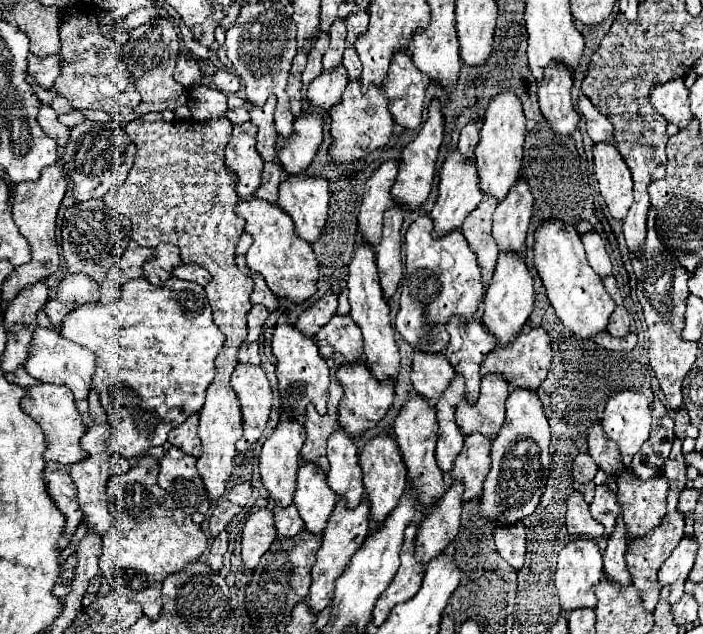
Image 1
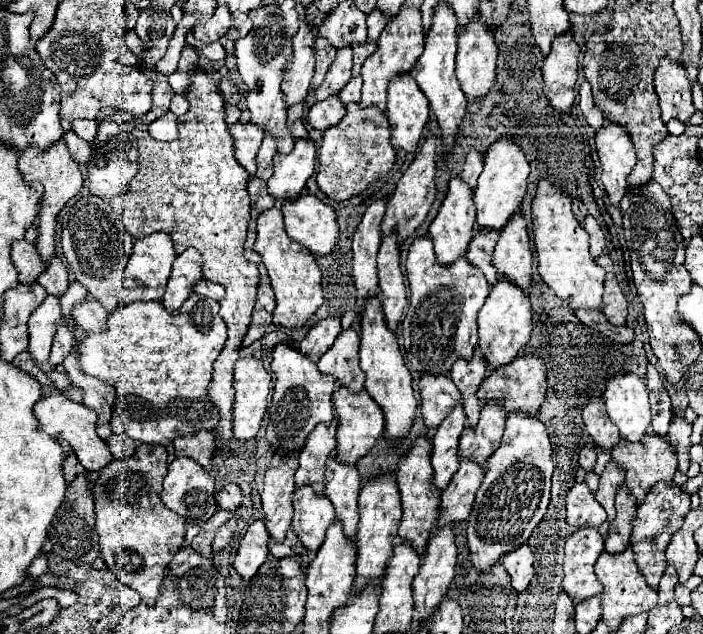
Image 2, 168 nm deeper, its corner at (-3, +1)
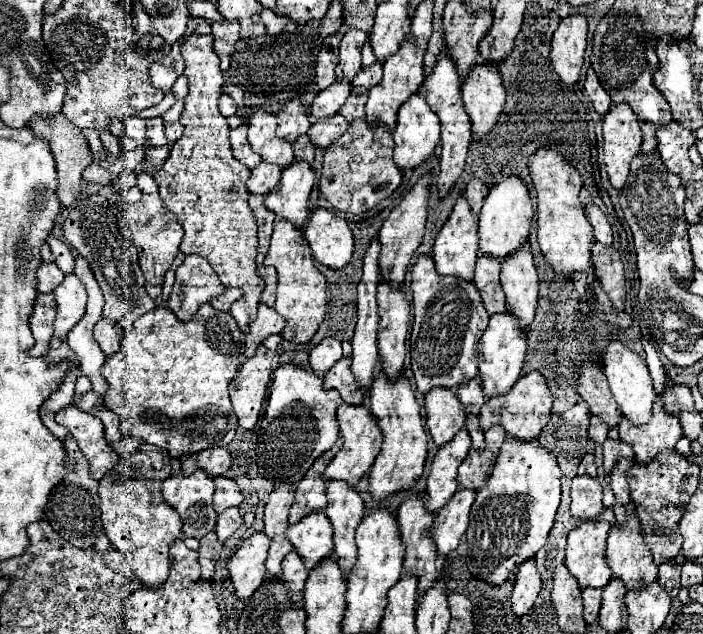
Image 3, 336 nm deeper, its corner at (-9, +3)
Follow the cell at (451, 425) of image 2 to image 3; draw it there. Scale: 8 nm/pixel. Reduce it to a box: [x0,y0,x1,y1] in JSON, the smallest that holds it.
[425,430,471,514]

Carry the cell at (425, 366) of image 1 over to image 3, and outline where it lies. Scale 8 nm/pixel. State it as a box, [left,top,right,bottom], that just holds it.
[425,388,463,448]

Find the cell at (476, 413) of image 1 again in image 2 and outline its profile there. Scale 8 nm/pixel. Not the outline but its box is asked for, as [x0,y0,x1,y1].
[459,402,507,466]

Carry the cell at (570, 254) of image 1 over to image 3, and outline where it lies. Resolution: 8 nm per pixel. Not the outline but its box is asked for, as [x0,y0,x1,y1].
[529,148,593,276]

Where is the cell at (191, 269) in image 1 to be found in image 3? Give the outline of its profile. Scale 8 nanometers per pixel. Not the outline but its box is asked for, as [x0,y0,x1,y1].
[211,288,243,312]

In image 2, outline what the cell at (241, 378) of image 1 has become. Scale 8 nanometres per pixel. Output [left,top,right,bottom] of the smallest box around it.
[233,358,271,440]

